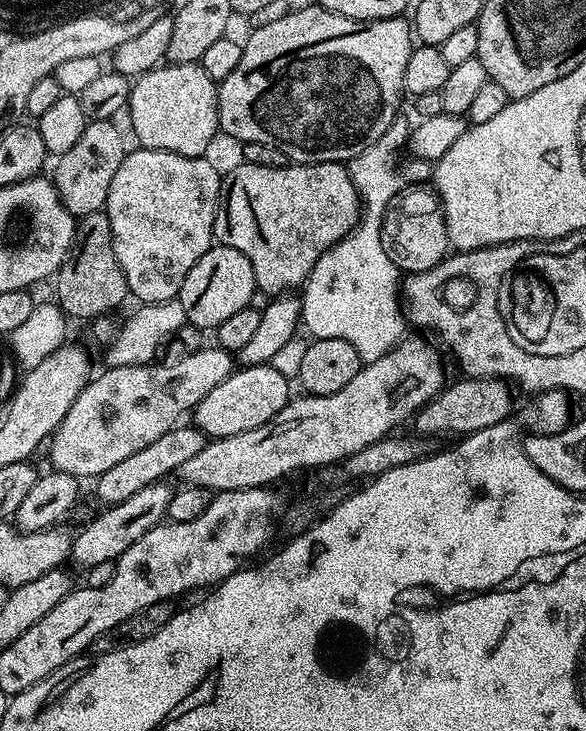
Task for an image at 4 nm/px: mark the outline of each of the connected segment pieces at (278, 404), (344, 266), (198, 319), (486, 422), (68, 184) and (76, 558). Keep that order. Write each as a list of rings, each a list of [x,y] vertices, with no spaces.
[[[254,364],[241,367],[227,376],[202,402],[194,409],[195,427],[204,433],[205,437],[215,438],[242,434],[246,430],[254,430],[254,426],[262,426],[270,422],[288,404],[289,377],[282,375],[272,364]]]
[[[398,118],[382,134],[374,146],[362,150],[347,165],[350,178],[354,182],[357,194],[360,195],[362,211],[360,220],[335,244],[333,248],[327,248],[318,258],[318,262],[310,270],[307,280],[302,285],[300,301],[300,318],[303,327],[308,327],[309,337],[321,340],[322,338],[342,338],[342,342],[350,342],[354,350],[358,350],[361,361],[364,364],[372,364],[378,358],[382,358],[393,346],[405,339],[406,321],[402,311],[402,273],[400,269],[390,262],[386,250],[382,246],[382,222],[384,212],[388,209],[388,203],[393,200],[398,193],[405,187],[406,181],[400,177],[400,172],[396,169],[396,151],[407,145],[410,135],[410,124],[404,118]]]
[[[217,243],[206,254],[202,254],[190,274],[186,274],[186,282],[182,282],[178,299],[185,321],[193,329],[214,330],[222,322],[226,322],[226,318],[238,314],[238,310],[249,307],[253,303],[252,295],[257,295],[257,292],[250,258],[246,258],[246,254],[234,250],[229,244]]]
[[[490,377],[460,378],[457,384],[449,383],[439,396],[424,405],[414,417],[415,431],[425,438],[456,436],[463,438],[472,432],[499,426],[513,415],[512,396],[501,381]]]
[[[89,120],[82,130],[82,138],[78,138],[73,148],[66,150],[66,154],[62,154],[55,161],[56,191],[77,218],[99,212],[108,203],[110,182],[114,182],[114,174],[118,174],[118,166],[122,166],[126,155],[124,136],[114,125],[112,120]]]
[[[168,482],[147,484],[138,490],[138,494],[126,498],[126,502],[118,502],[100,510],[104,512],[98,513],[80,533],[75,533],[71,563],[81,564],[81,569],[87,570],[102,562],[116,561],[122,553],[130,550],[130,546],[134,546],[134,542],[138,542],[138,538],[142,538],[142,534],[155,528],[167,517],[173,493],[174,488]]]

